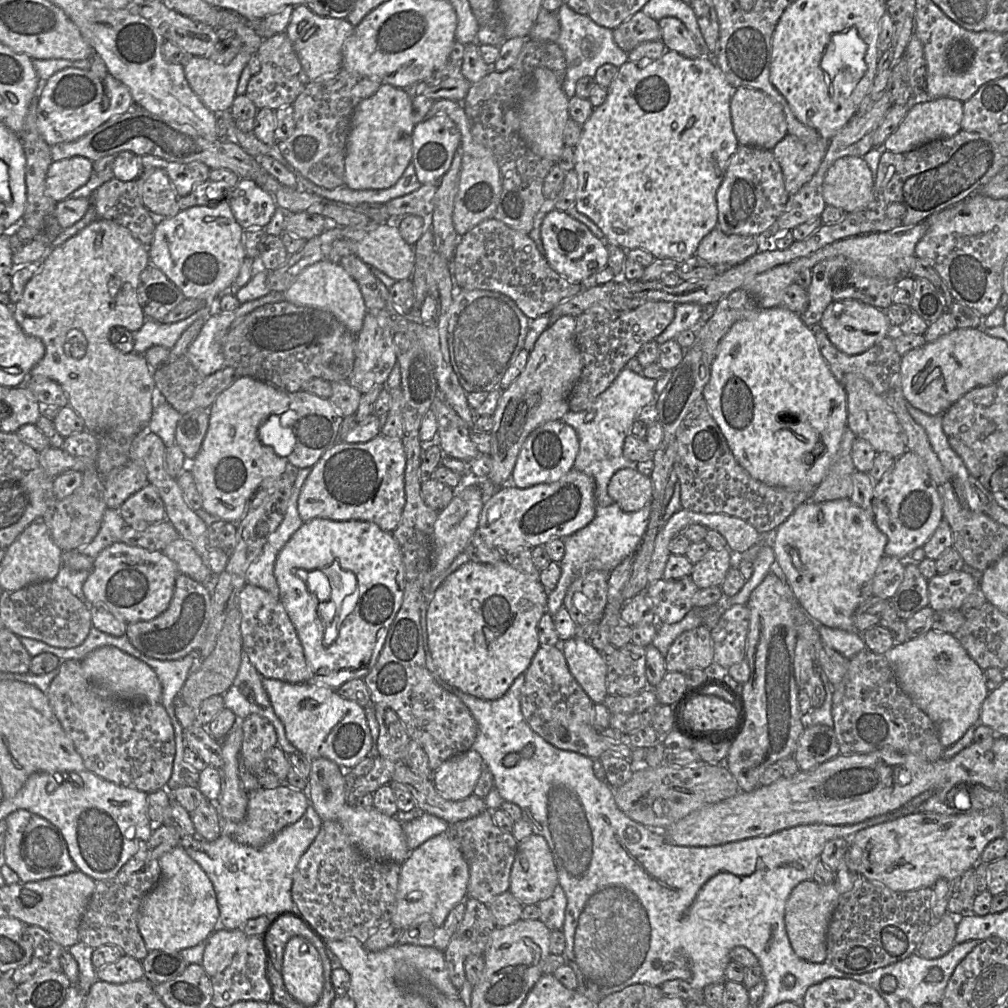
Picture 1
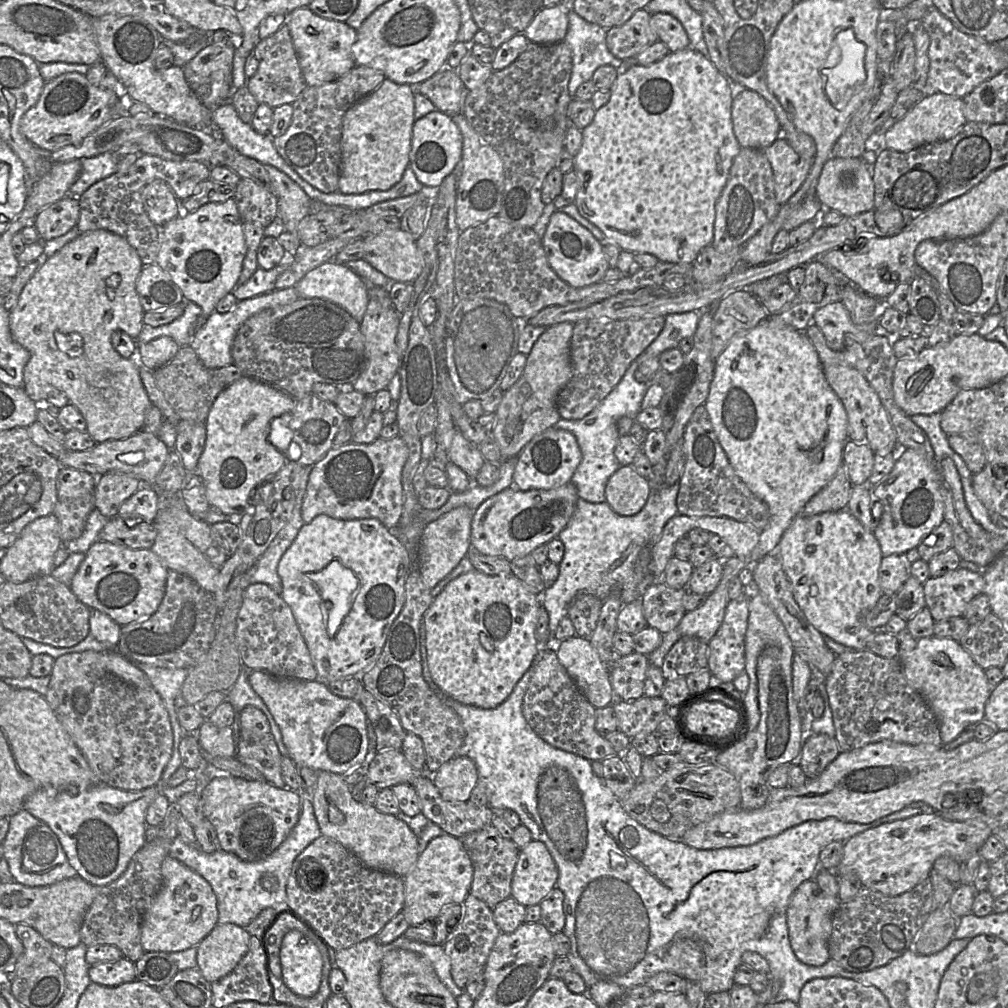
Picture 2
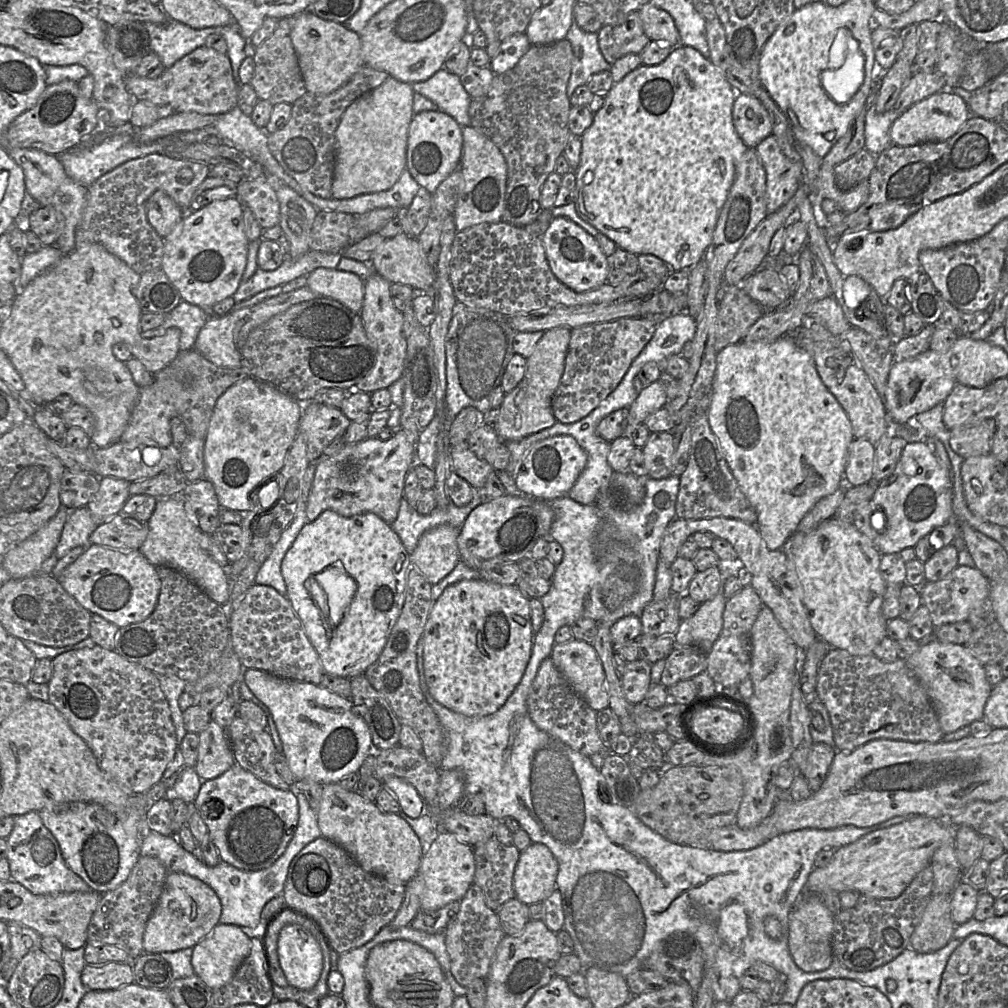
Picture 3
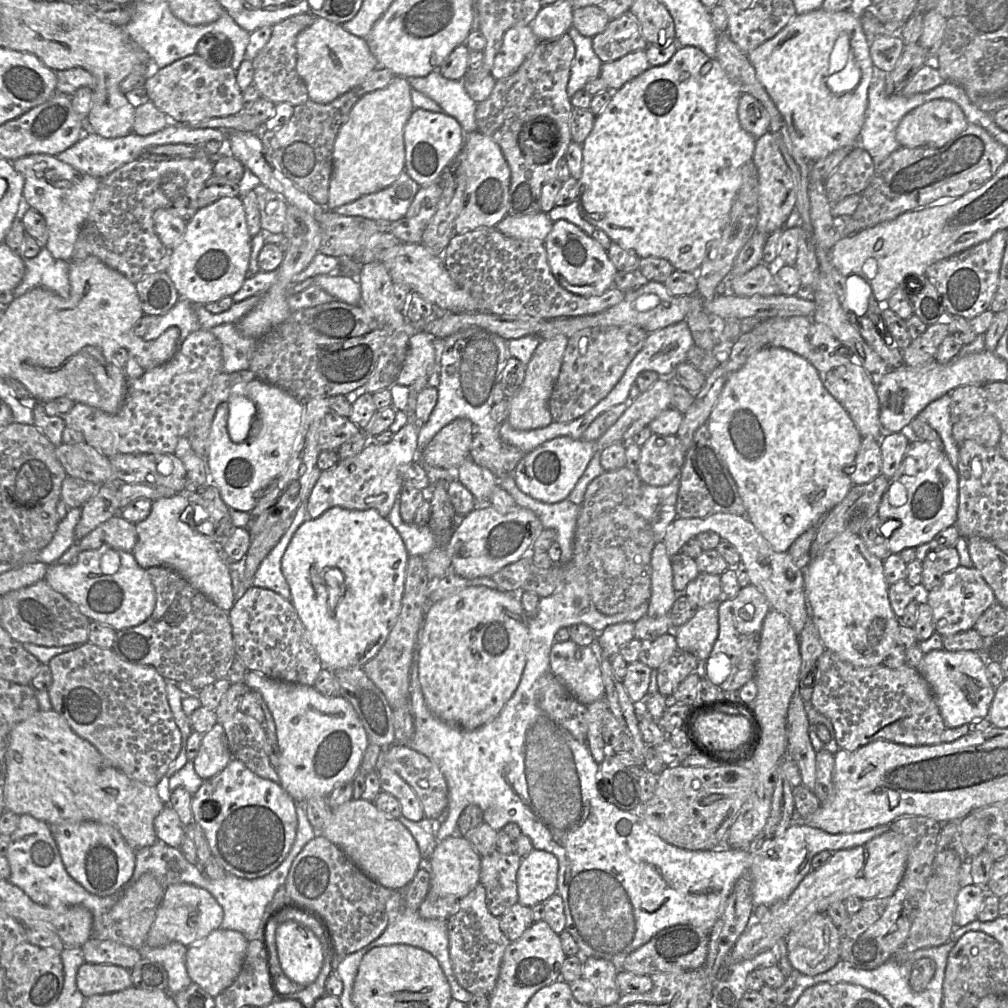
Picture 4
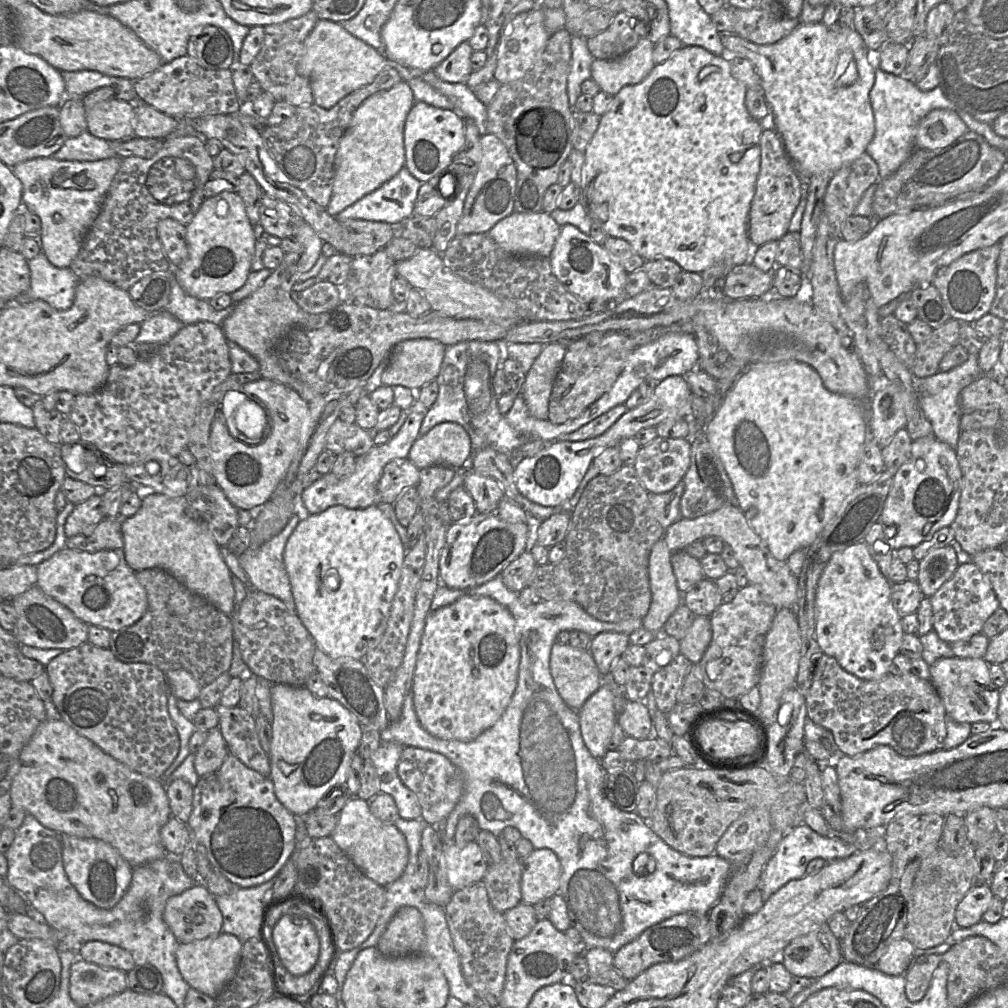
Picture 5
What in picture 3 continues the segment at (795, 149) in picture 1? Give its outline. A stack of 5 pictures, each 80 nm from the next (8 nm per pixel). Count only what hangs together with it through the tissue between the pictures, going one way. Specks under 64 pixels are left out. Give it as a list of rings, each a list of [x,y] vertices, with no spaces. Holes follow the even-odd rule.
[[[774,135],[766,137],[755,148],[766,171],[767,213],[785,205],[802,182],[803,162],[792,162],[782,151]]]

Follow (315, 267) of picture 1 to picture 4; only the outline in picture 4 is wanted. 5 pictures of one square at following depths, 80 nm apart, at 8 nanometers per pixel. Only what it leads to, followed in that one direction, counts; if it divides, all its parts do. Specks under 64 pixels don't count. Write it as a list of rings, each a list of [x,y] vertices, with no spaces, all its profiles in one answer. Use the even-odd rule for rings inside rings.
[[[319,274],[313,277],[314,284],[335,299],[351,305],[360,305],[361,286],[352,277],[341,274]]]

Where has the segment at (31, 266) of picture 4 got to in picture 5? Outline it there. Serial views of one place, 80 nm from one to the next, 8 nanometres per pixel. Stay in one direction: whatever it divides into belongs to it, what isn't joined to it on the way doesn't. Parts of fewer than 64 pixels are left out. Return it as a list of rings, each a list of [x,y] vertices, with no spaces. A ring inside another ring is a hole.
[[[42,252],[29,260],[28,265],[30,287],[13,302],[43,300],[57,310],[69,309],[74,302],[76,287],[80,280],[72,269],[55,267]]]

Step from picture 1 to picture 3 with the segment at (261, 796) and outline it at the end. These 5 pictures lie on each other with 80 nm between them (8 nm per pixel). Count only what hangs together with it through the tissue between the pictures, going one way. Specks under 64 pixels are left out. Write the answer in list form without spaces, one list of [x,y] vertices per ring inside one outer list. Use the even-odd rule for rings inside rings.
[[[234,764],[220,776],[202,781],[194,805],[209,830],[221,861],[248,872],[266,869],[285,852],[298,824],[298,803],[290,790],[274,788],[252,773]]]

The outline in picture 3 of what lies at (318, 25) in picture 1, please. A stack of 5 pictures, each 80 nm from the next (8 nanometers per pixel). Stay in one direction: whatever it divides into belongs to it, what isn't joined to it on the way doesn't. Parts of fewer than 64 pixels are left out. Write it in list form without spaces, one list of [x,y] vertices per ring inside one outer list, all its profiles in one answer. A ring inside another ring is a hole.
[[[310,10],[295,16],[291,40],[308,92],[330,94],[349,81],[365,65],[360,35],[343,23],[322,19]]]

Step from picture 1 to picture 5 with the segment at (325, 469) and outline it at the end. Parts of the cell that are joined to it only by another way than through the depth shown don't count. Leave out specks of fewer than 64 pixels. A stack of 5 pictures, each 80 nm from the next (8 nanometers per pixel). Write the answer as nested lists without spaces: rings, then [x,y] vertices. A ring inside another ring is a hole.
[[[415,401],[407,411],[407,418],[399,431],[383,445],[373,446],[365,454],[356,457],[355,469],[345,478],[337,478],[333,473],[324,474],[308,486],[302,493],[302,500],[310,514],[318,514],[334,505],[342,505],[350,509],[364,509],[371,505],[379,505],[377,483],[387,463],[396,458],[407,458],[409,450],[420,436],[421,423],[428,411],[422,402]]]

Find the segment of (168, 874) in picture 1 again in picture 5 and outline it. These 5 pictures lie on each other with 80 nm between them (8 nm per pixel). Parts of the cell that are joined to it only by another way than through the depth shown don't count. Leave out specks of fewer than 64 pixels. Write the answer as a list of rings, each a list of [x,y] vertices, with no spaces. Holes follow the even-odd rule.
[[[201,882],[170,897],[163,920],[179,943],[202,940],[222,932],[221,911],[215,897]]]

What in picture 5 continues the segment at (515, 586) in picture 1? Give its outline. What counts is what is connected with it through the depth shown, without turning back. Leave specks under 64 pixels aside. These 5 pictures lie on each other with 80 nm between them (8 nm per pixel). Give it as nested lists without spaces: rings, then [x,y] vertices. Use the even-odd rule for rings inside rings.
[[[462,596],[447,606],[430,611],[411,686],[413,705],[421,726],[440,739],[473,741],[498,721],[510,703],[517,686],[519,662],[515,620],[497,601],[485,596]]]

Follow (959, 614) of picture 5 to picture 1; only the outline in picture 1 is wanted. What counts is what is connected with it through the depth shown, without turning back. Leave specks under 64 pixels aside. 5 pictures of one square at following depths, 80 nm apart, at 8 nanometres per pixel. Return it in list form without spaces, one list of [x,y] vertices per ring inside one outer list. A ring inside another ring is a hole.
[[[963,570],[936,574],[928,581],[929,607],[934,611],[960,610],[979,582]]]

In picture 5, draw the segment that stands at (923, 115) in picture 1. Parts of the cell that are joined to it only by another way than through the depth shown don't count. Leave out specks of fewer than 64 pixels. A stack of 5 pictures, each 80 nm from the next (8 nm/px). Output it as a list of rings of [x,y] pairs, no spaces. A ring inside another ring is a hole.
[[[934,109],[923,117],[914,138],[915,149],[943,149],[968,130],[959,115],[951,110]]]

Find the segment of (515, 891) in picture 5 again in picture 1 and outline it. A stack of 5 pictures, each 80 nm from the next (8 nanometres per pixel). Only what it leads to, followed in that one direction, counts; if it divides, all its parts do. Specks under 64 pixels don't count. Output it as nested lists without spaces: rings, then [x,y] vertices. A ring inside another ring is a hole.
[[[492,811],[459,821],[448,828],[448,837],[453,840],[469,866],[467,897],[487,905],[498,895],[509,891],[510,872],[517,853],[518,842],[512,833],[503,832],[494,823]]]

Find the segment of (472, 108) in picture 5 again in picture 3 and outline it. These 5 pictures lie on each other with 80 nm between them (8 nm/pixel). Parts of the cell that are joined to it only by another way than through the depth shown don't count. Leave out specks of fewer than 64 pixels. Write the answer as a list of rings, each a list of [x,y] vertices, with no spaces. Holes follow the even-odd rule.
[[[441,68],[429,79],[410,84],[414,92],[434,102],[461,127],[470,126],[468,110],[472,98],[464,89],[460,76]]]

